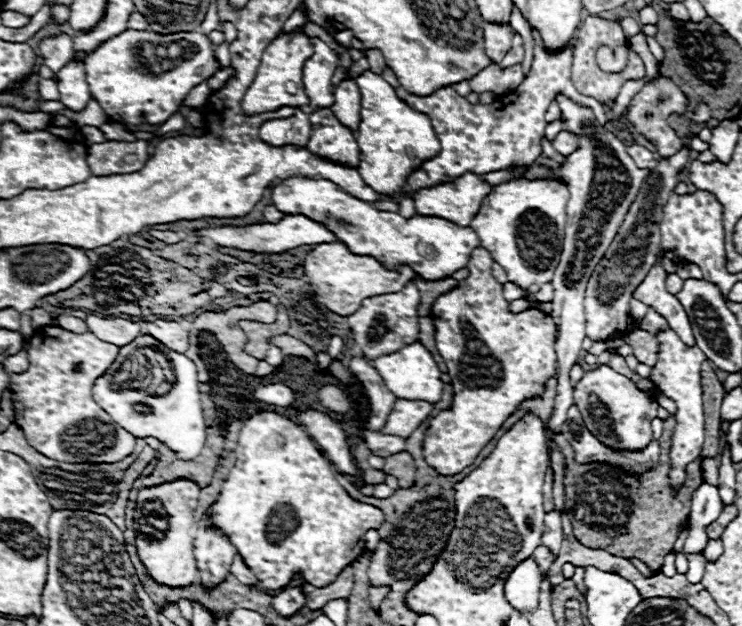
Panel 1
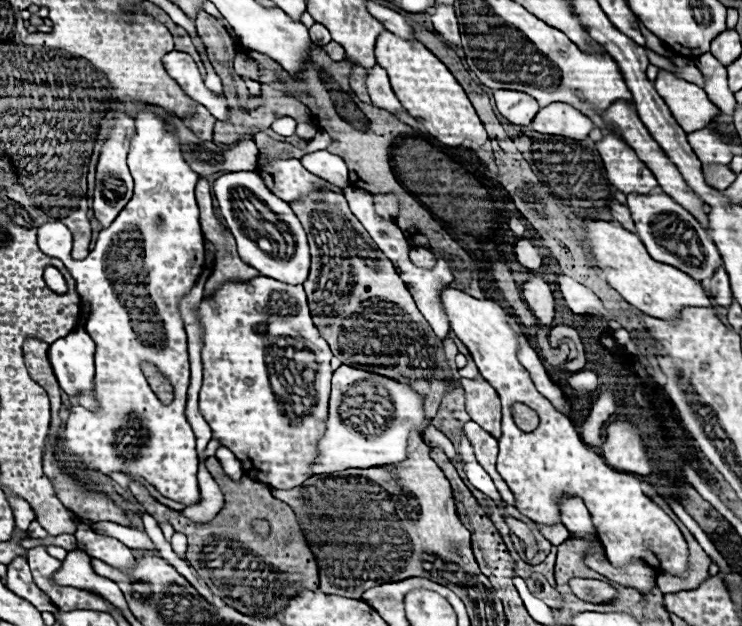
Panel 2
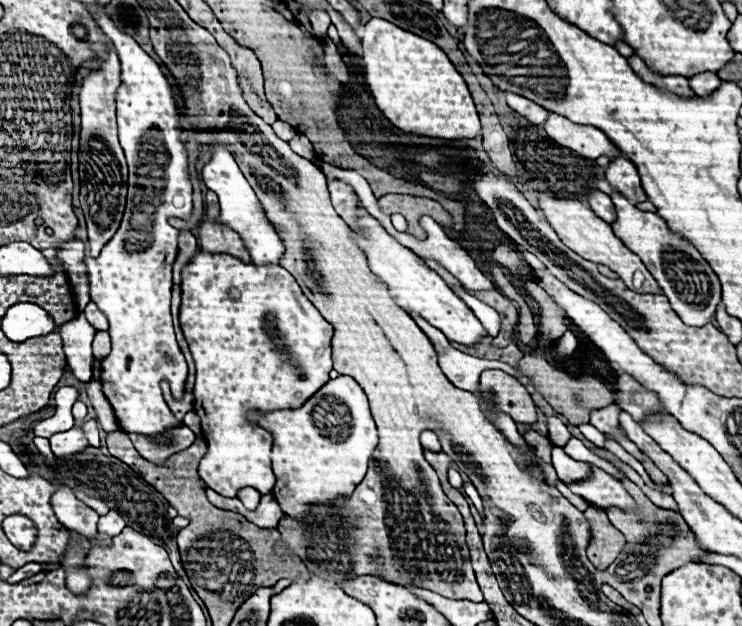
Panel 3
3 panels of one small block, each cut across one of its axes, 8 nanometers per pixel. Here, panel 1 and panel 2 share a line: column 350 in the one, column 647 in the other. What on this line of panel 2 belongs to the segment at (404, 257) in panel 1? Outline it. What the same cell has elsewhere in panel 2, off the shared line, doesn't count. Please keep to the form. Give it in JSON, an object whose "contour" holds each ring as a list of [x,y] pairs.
{"contour":[[[628,194],[628,208],[636,224],[636,234],[640,236],[642,244],[646,246],[648,254],[654,260],[666,262],[670,266],[678,266],[678,270],[690,274],[690,278],[694,278],[696,282],[704,282],[706,278],[710,278],[710,274],[714,274],[716,268],[722,266],[720,254],[714,242],[708,238],[706,230],[694,220],[690,212],[678,206],[670,196]]]}

